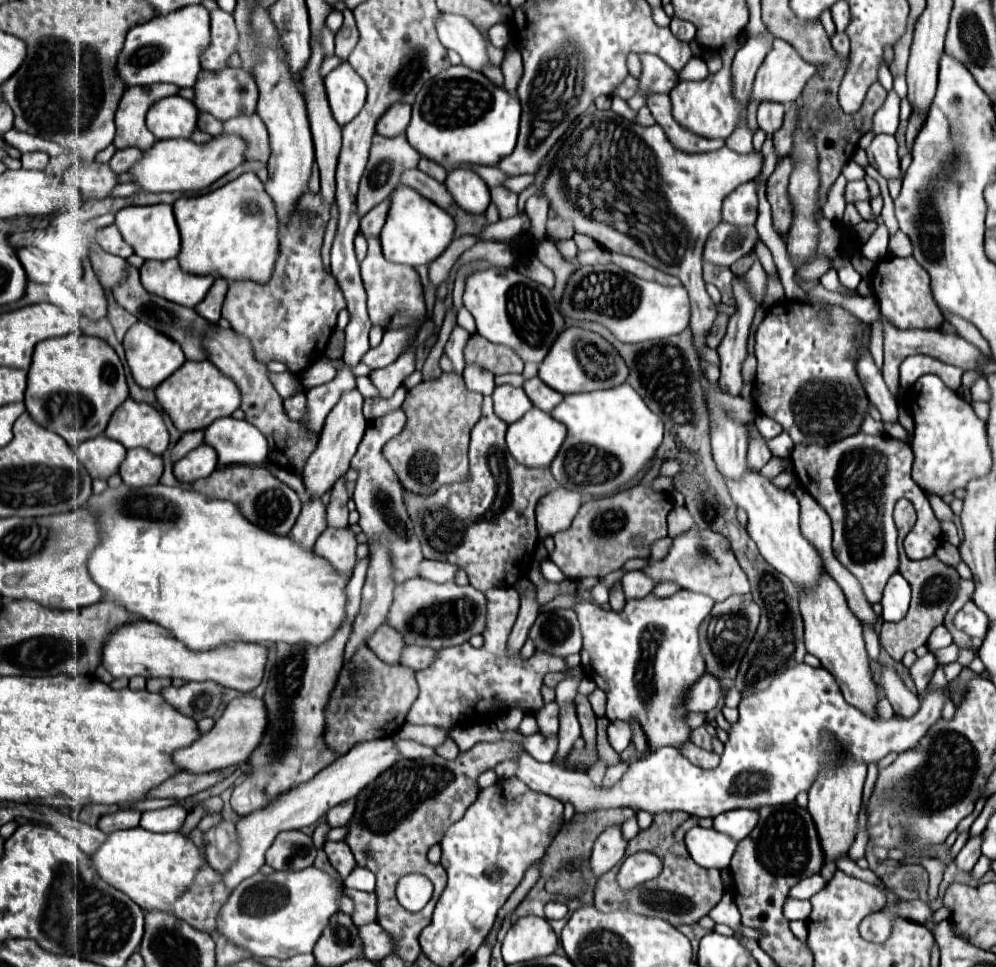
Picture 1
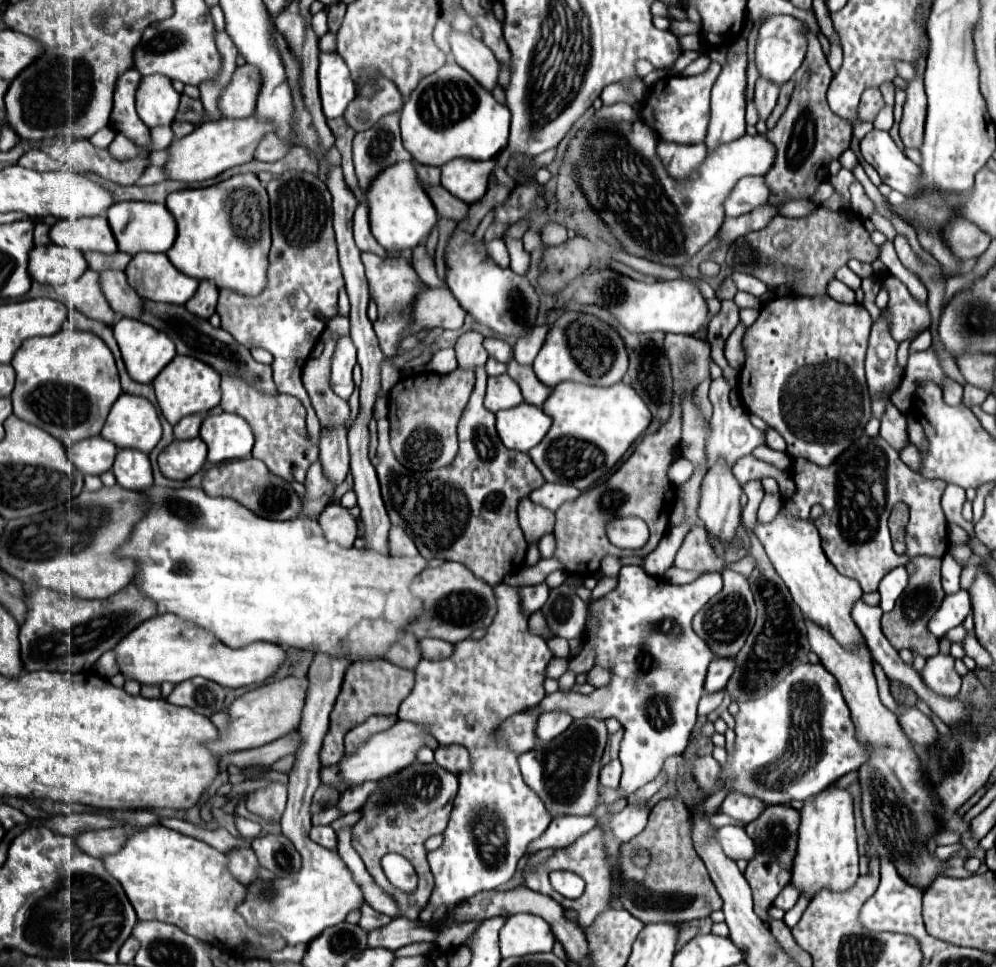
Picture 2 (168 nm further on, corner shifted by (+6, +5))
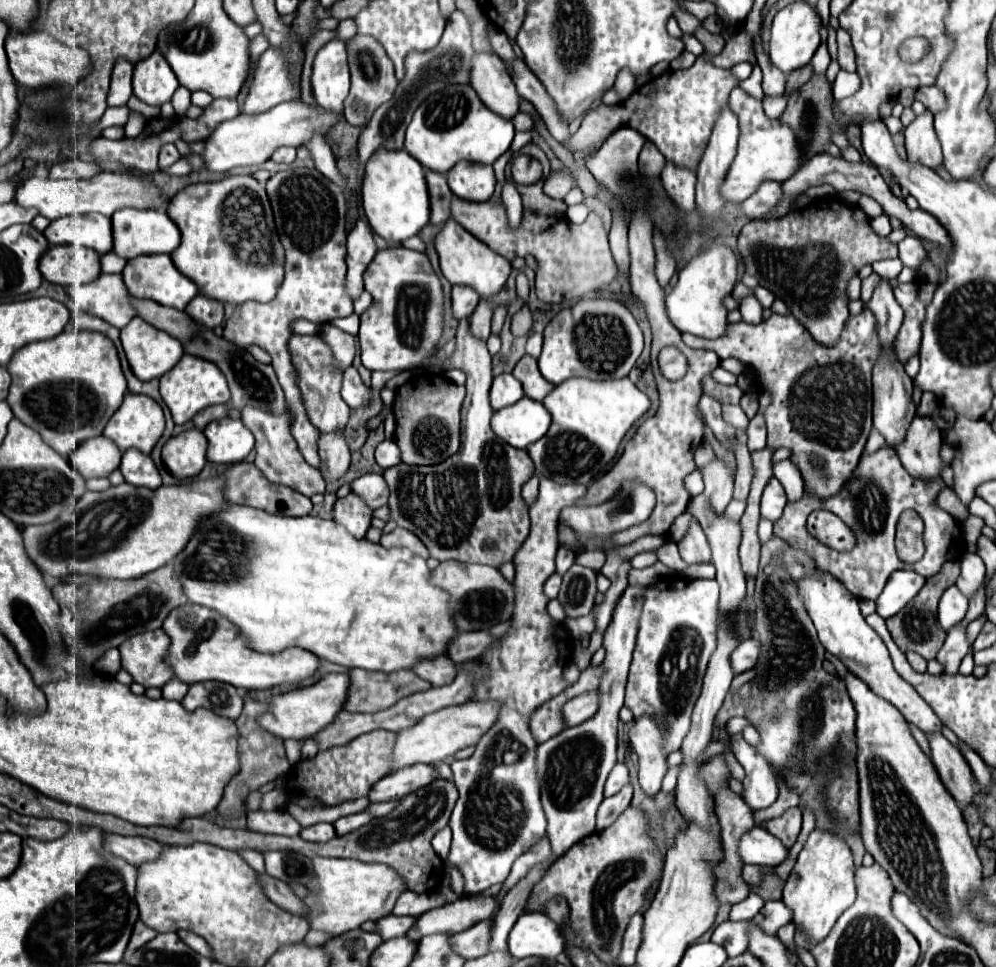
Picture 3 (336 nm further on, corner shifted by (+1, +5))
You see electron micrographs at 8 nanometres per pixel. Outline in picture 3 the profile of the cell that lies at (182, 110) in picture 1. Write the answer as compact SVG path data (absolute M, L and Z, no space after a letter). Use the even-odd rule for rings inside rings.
M154 51L150 57L134 65L132 89L134 95L144 103L160 107L162 103L172 99L174 91L178 89L178 79L174 77L174 71L170 69L162 53Z

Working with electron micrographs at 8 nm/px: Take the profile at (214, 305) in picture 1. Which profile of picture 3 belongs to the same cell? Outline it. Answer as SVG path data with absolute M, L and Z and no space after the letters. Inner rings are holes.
M196 295L188 307L186 307L186 313L200 325L206 325L208 329L214 329L218 327L222 321L224 321L224 307L220 301L214 301L214 299L208 299L204 295Z

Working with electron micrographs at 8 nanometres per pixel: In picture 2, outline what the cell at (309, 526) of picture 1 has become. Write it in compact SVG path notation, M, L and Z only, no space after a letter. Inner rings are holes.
M315 461L305 479L305 495L301 497L301 517L317 517L331 501L333 485L329 485L321 473L321 463Z

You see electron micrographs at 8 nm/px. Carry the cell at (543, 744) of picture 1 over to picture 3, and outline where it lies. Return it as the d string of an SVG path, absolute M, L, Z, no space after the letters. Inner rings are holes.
M586 691L572 701L564 705L564 721L568 727L574 727L578 723L584 723L586 719L594 717L598 711L598 701L600 701L600 691Z

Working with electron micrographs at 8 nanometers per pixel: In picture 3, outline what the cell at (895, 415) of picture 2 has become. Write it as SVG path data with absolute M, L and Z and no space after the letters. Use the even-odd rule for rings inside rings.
M914 417L906 441L898 445L896 453L912 477L932 481L940 477L946 463L940 457L940 429L930 417Z

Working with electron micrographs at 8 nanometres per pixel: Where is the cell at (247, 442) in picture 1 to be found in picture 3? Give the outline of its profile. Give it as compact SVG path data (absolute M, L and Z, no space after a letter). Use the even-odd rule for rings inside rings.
M224 417L220 421L210 421L204 427L204 435L208 439L206 459L212 463L240 463L254 449L252 433L238 419Z

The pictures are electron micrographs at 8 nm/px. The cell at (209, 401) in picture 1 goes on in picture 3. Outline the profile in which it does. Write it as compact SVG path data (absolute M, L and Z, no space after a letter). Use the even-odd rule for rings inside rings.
M184 353L184 357L168 373L160 377L160 395L168 405L176 425L190 421L198 411L210 405L220 405L230 401L230 389L226 385L226 377L222 377L222 371L214 363L198 359L188 353Z

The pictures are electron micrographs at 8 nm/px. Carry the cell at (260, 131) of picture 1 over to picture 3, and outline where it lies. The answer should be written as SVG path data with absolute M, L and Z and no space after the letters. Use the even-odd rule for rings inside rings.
M282 147L272 155L272 161L276 161L276 163L292 163L294 159L296 159L294 147Z

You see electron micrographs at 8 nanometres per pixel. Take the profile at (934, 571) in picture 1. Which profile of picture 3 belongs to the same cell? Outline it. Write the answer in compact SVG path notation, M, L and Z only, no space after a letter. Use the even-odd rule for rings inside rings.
M952 561L952 569L942 569L940 573L936 573L934 577L926 579L926 585L920 589L920 593L894 617L886 619L886 625L888 625L888 631L894 639L894 643L904 651L914 651L918 655L922 655L926 661L930 659L936 659L936 653L940 651L940 647L944 645L944 639L946 639L946 631L940 627L938 621L938 601L942 597L942 593L956 583L960 575L960 563L958 561Z

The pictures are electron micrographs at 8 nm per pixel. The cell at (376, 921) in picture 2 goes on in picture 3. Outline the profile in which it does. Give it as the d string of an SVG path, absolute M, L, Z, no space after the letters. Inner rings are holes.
M406 915L406 917L382 917L382 921L378 921L378 933L382 935L382 939L392 939L392 937L402 937L410 931L410 927L416 923L418 917Z

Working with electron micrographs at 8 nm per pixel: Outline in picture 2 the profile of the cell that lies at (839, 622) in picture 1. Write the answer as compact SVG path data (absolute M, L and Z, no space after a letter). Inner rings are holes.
M805 619L809 647L821 659L821 665L837 679L843 697L851 709L851 719L855 723L857 735L861 741L873 743L873 757L861 767L861 789L863 789L863 819L865 829L879 851L879 855L889 857L899 875L915 887L927 889L937 871L943 869L943 861L933 855L933 833L937 831L937 821L933 819L935 805L929 797L929 791L923 785L919 771L919 757L905 737L901 725L893 711L889 711L877 693L877 681L873 675L873 659L867 647L845 649L829 629L815 625L811 619Z

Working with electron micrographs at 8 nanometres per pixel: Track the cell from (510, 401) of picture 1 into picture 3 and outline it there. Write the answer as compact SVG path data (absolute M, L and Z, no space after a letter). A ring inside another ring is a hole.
M502 373L502 375L494 377L492 387L490 387L490 403L492 403L494 411L514 405L522 397L524 397L522 385L520 385L520 381L514 379L514 375Z

